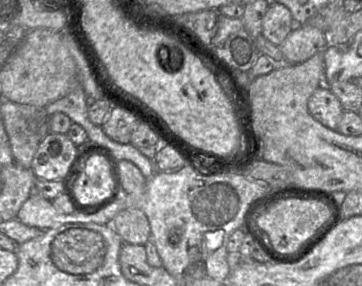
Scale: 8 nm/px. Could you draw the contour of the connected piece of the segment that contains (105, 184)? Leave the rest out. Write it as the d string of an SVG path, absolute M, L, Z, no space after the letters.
M93 155L86 161L73 188L81 203L100 203L110 197L113 189L108 162L101 155Z

